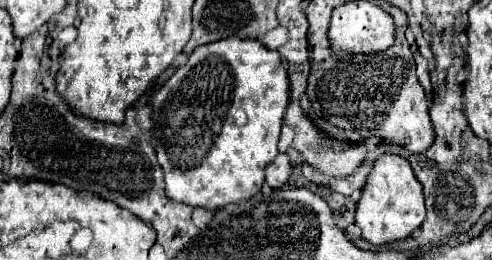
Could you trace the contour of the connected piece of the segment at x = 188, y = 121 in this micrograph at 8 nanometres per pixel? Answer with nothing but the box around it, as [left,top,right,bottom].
[153,37,289,211]

